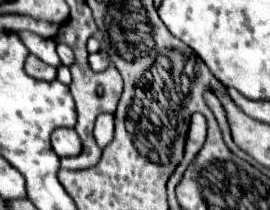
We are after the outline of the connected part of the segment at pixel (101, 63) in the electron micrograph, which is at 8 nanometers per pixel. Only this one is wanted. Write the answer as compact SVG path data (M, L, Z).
M97 52L97 54L89 54L89 64L95 72L101 72L105 70L109 64L111 64L111 58L107 52Z

